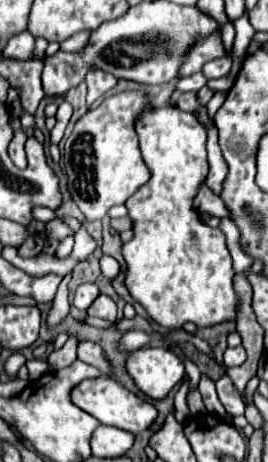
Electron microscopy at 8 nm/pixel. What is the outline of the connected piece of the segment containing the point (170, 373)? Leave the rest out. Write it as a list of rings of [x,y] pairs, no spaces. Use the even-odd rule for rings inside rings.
[[[148,348],[130,354],[128,372],[150,398],[164,398],[182,380],[184,364],[170,348]]]

